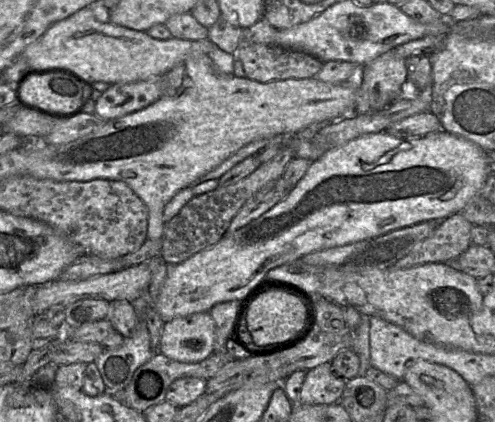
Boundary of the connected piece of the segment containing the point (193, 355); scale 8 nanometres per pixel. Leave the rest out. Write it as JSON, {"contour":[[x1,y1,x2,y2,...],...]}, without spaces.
{"contour":[[209,312,177,317,165,322,159,353,171,360,196,363,215,351,215,323]]}

